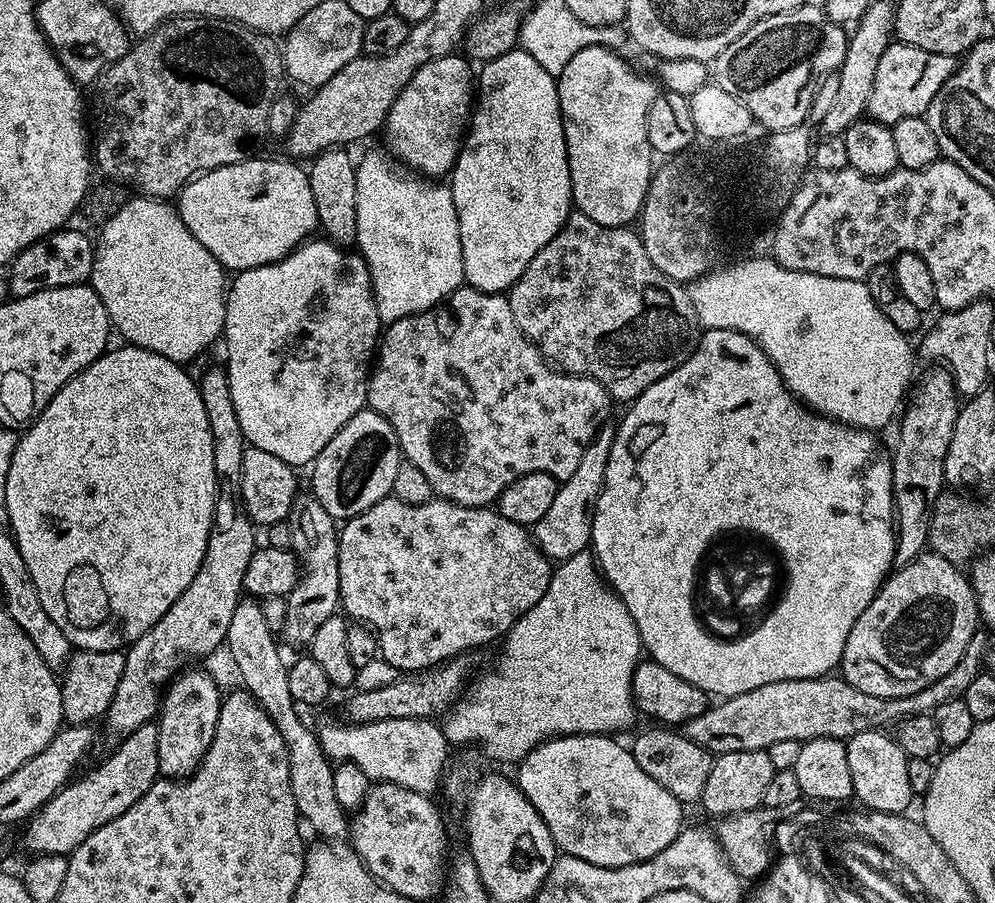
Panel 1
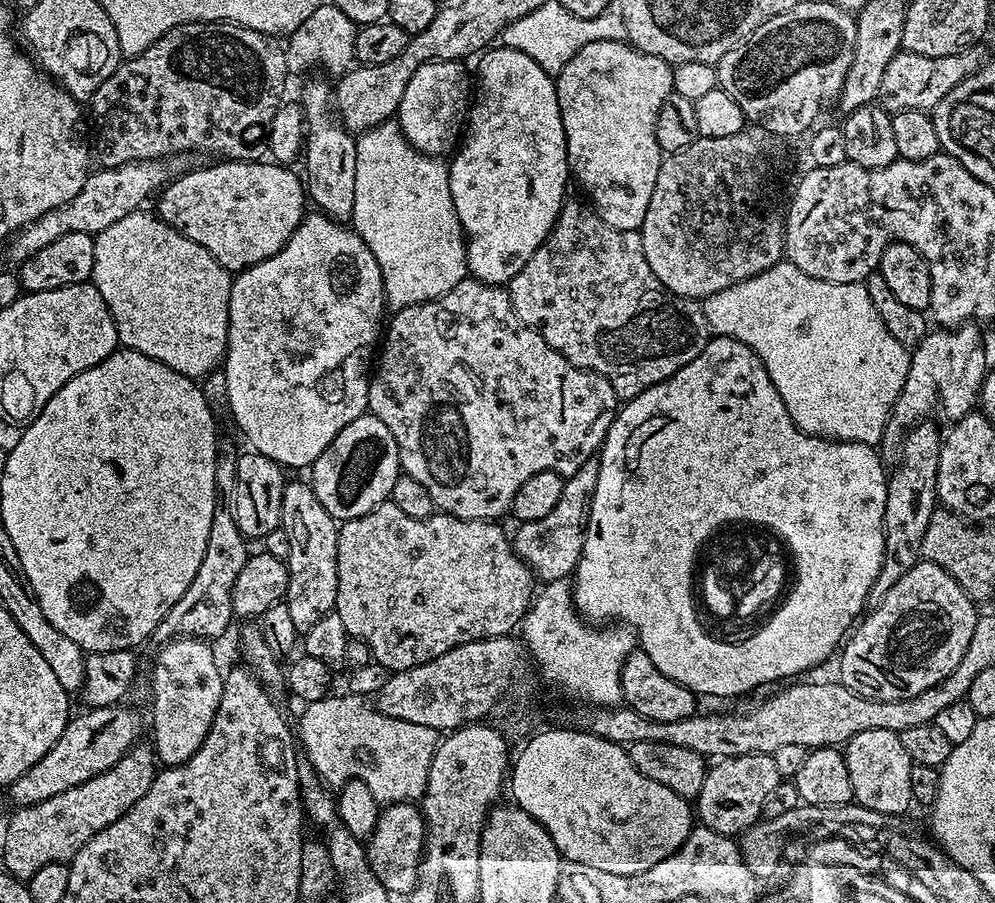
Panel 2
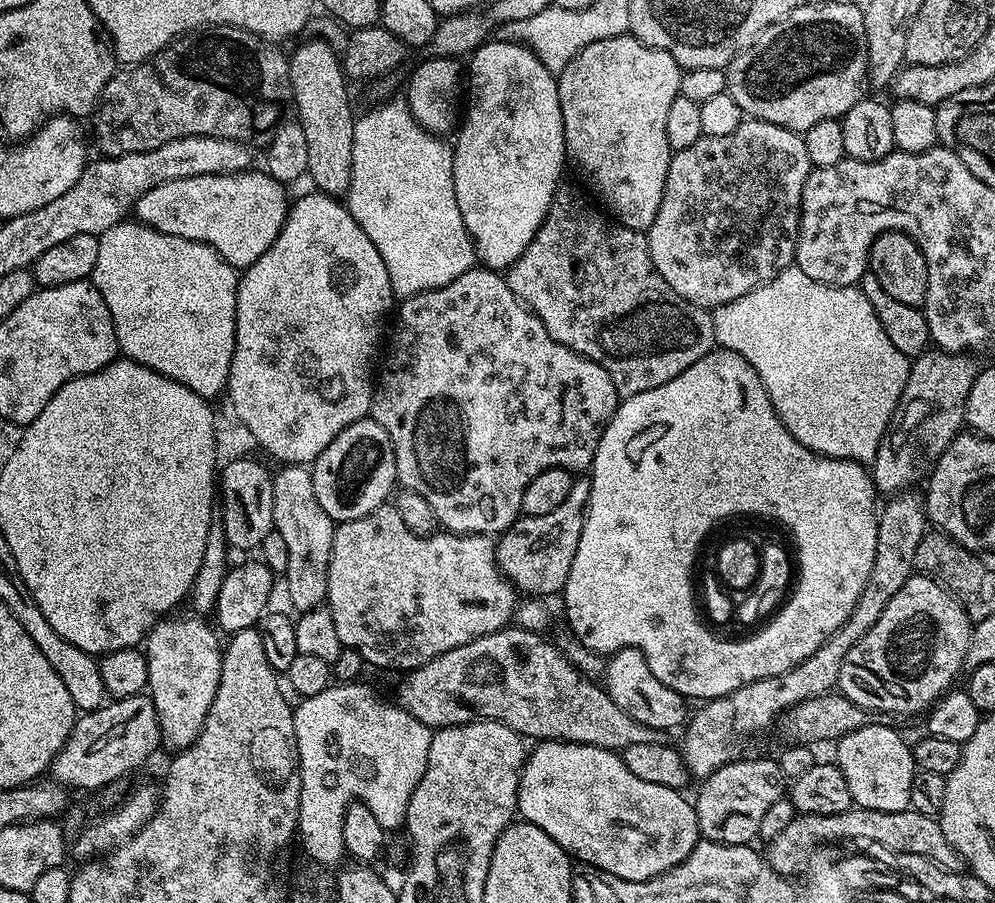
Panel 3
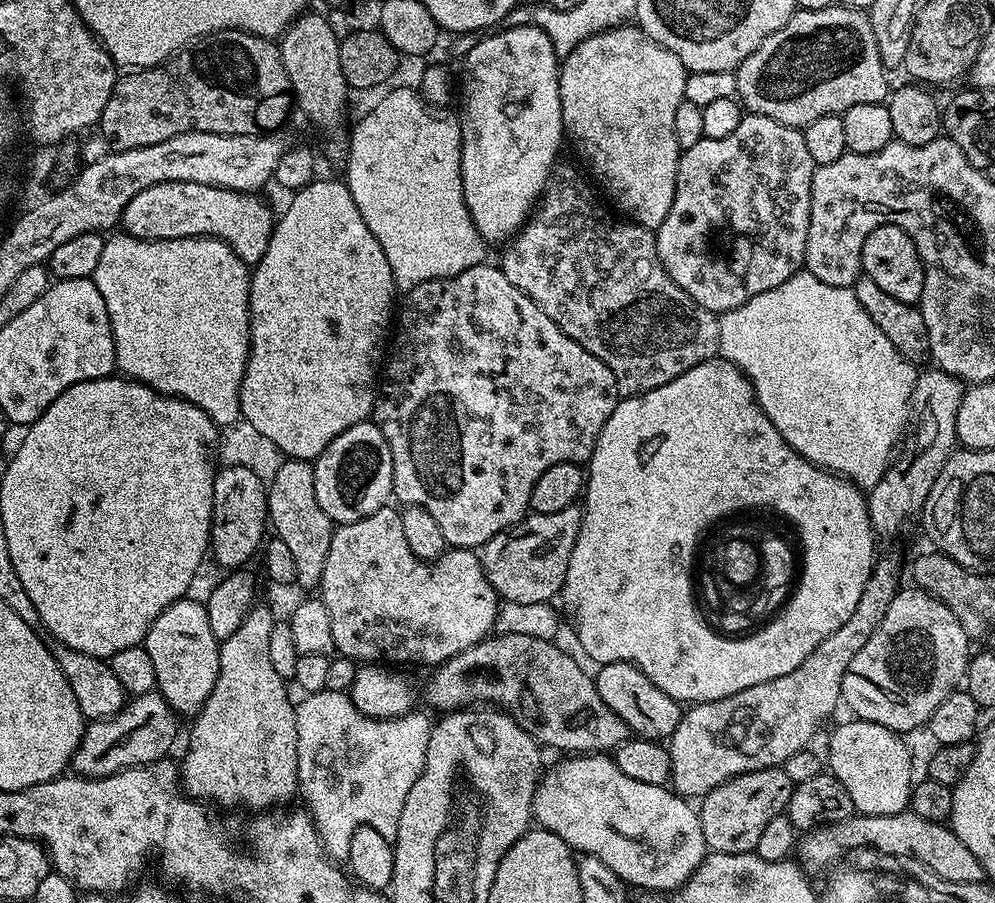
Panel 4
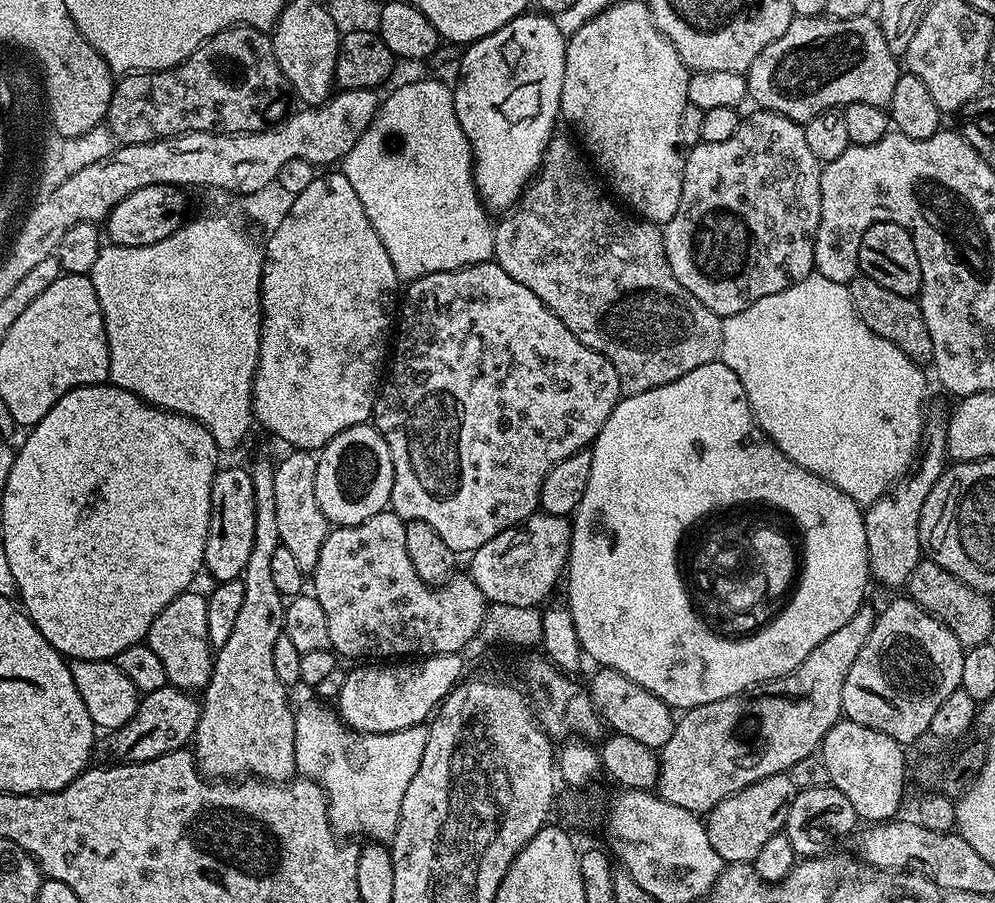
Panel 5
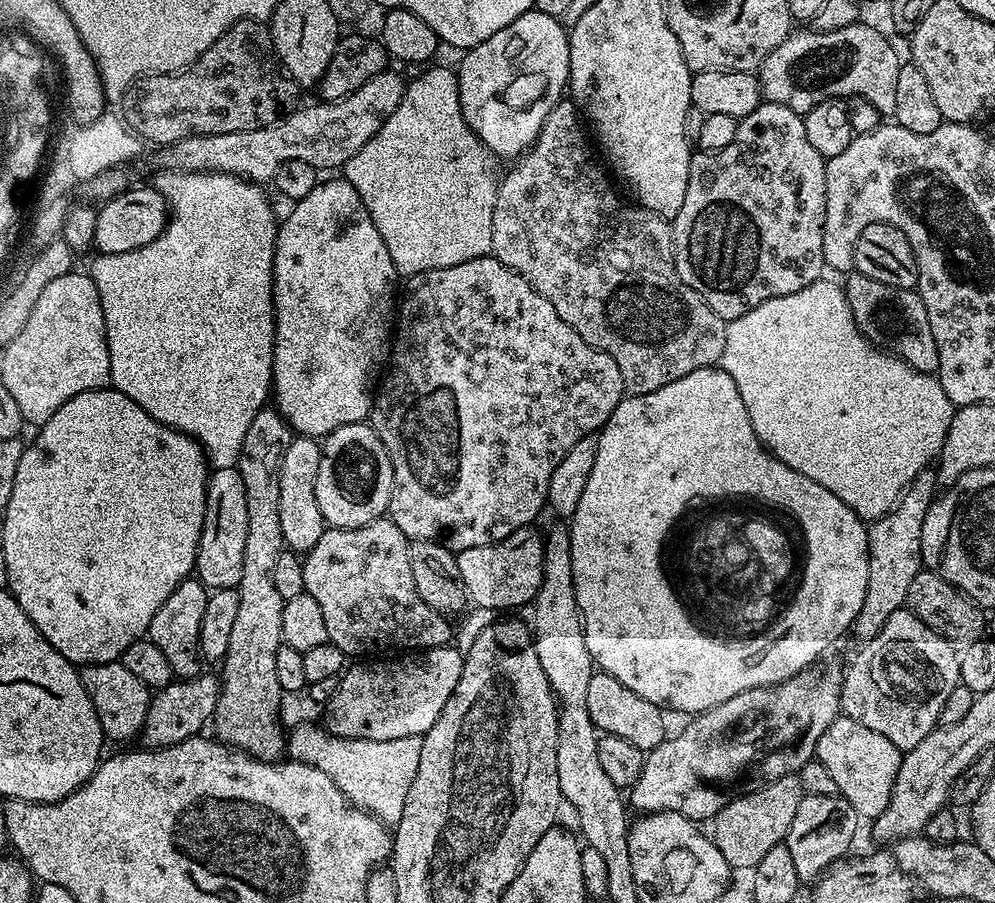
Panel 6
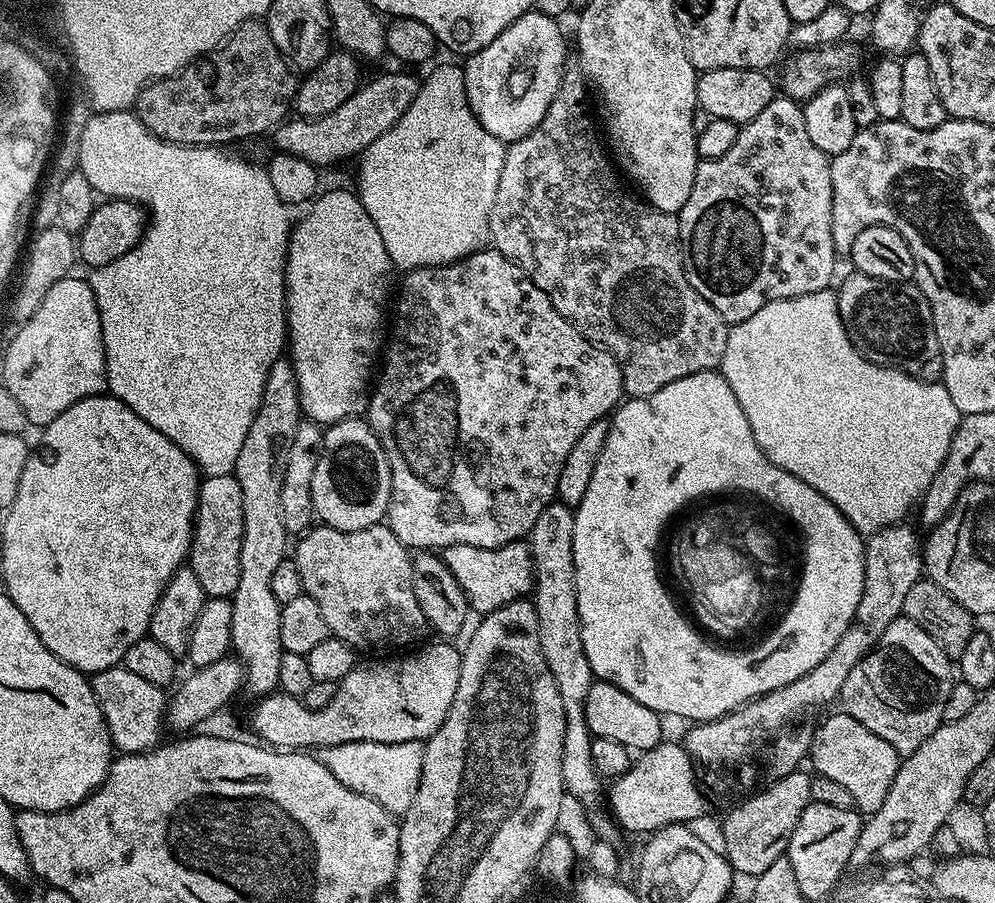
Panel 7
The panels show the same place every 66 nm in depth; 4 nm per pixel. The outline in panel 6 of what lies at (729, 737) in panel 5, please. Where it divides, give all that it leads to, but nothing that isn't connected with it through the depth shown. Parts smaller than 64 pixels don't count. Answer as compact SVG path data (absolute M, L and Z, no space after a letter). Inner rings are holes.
M828 664L825 668L821 666L813 666L811 668L803 668L797 676L791 676L788 680L783 680L777 684L772 684L768 688L751 688L750 690L742 690L738 694L734 694L734 698L730 698L726 702L722 702L718 706L714 706L710 710L699 713L677 736L669 735L660 743L660 745L647 753L644 757L644 765L642 766L642 774L638 774L638 782L634 782L634 786L630 789L630 804L637 813L647 814L650 812L677 812L686 818L697 822L711 821L718 813L732 801L734 796L739 796L742 786L751 790L759 785L767 784L769 780L777 780L783 776L790 776L799 773L802 766L806 766L806 762L810 762L816 755L816 743L818 738L822 738L822 734L826 734L826 726L830 726L830 722L834 722L836 717L841 715L840 710L840 691L842 690L842 682L844 681L843 671L834 665Z

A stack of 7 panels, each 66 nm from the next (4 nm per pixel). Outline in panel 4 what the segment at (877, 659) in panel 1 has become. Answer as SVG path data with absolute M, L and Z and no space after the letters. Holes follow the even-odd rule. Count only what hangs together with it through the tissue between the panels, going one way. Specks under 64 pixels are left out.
M915 586L901 587L896 593L894 602L879 624L878 630L870 634L866 646L854 654L854 662L846 670L842 678L840 691L843 703L853 717L866 722L878 722L878 726L886 726L891 732L909 734L915 728L923 729L928 723L930 714L938 710L938 705L961 687L964 672L968 668L970 637L962 630L958 618L940 600L935 600L928 592Z

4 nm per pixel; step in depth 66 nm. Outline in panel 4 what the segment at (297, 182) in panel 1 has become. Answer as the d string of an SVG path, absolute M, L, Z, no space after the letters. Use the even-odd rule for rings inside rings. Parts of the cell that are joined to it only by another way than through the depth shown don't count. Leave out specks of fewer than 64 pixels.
M162 182L158 186L150 186L150 190L142 190L142 194L134 194L134 198L130 198L122 217L122 228L127 235L139 240L177 240L178 238L190 238L191 236L212 236L216 240L226 242L230 246L230 250L234 250L234 254L238 254L238 258L242 258L244 264L254 266L260 261L262 254L266 254L266 246L272 236L274 227L274 212L272 216L271 210L258 197L259 195L250 192L239 192L238 190L219 188L218 186L206 186L202 182Z

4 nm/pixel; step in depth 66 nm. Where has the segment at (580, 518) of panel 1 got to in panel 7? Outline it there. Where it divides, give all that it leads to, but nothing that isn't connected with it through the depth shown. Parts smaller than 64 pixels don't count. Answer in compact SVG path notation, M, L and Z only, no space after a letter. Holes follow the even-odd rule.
M515 540L497 548L465 544L450 546L443 549L442 559L446 562L450 574L458 578L458 586L462 586L470 608L483 614L498 610L515 600L525 599L533 591L536 582L532 553L524 540Z

